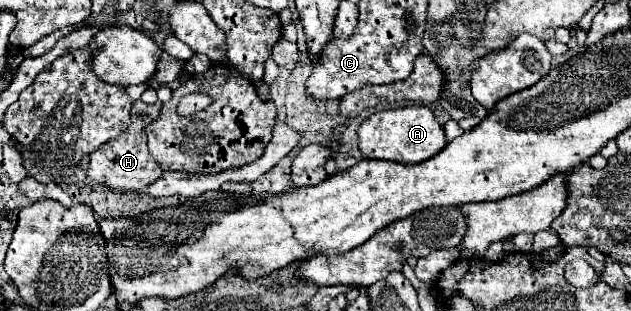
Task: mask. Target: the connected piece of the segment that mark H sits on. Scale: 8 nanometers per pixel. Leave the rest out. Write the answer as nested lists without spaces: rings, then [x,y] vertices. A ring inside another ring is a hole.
[[[143,101],[133,103],[129,129],[123,131],[117,139],[103,143],[97,151],[89,155],[89,167],[87,167],[87,177],[85,177],[85,183],[89,187],[103,187],[107,191],[119,191],[119,193],[135,193],[135,191],[139,193],[161,177],[163,171],[149,155],[147,135],[145,135],[145,127],[157,119],[157,115],[161,113],[161,107],[163,107],[161,101],[153,105],[147,105]]]

